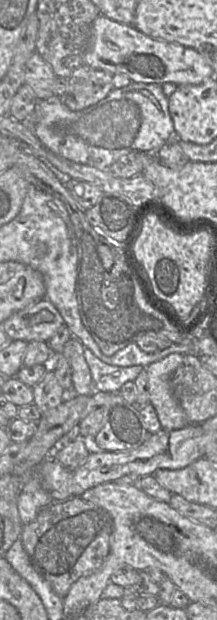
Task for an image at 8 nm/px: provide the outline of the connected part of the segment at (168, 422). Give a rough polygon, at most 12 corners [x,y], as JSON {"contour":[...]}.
{"contour":[[185,355],[146,368],[150,404],[162,429],[189,424],[170,379]]}

